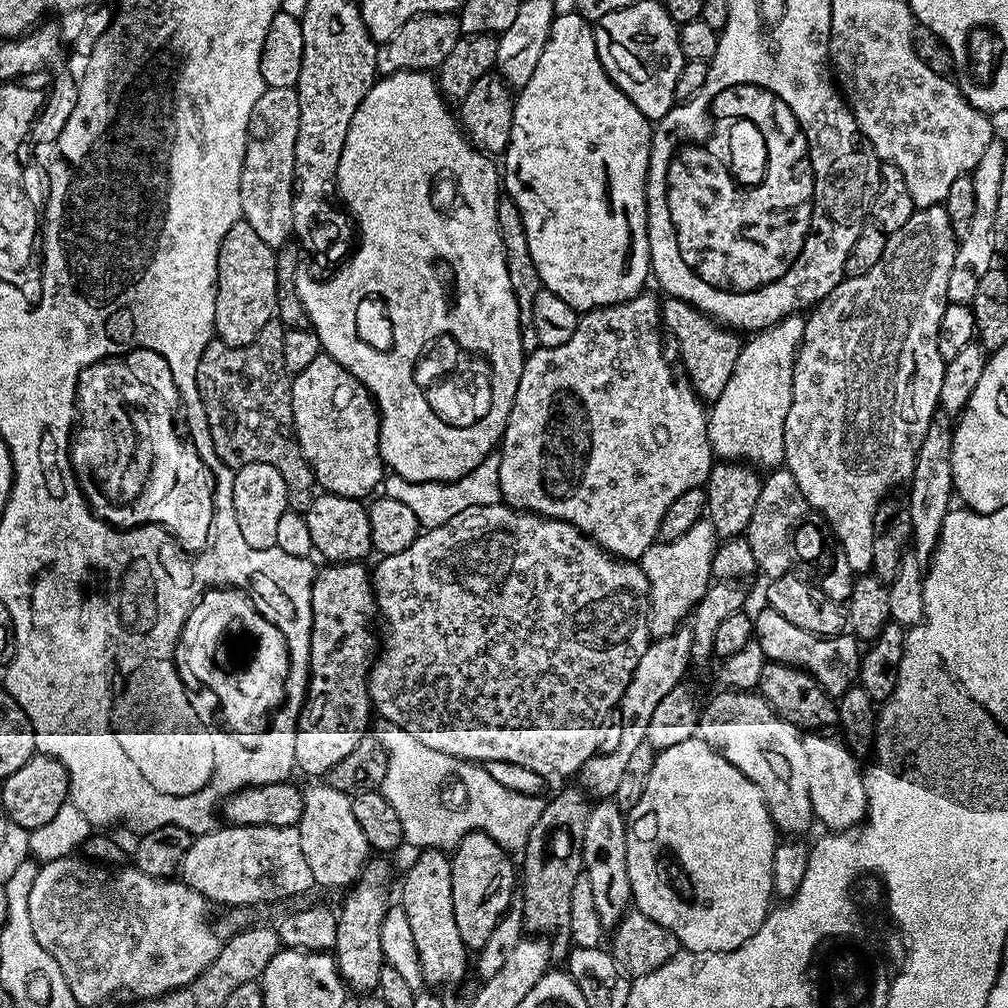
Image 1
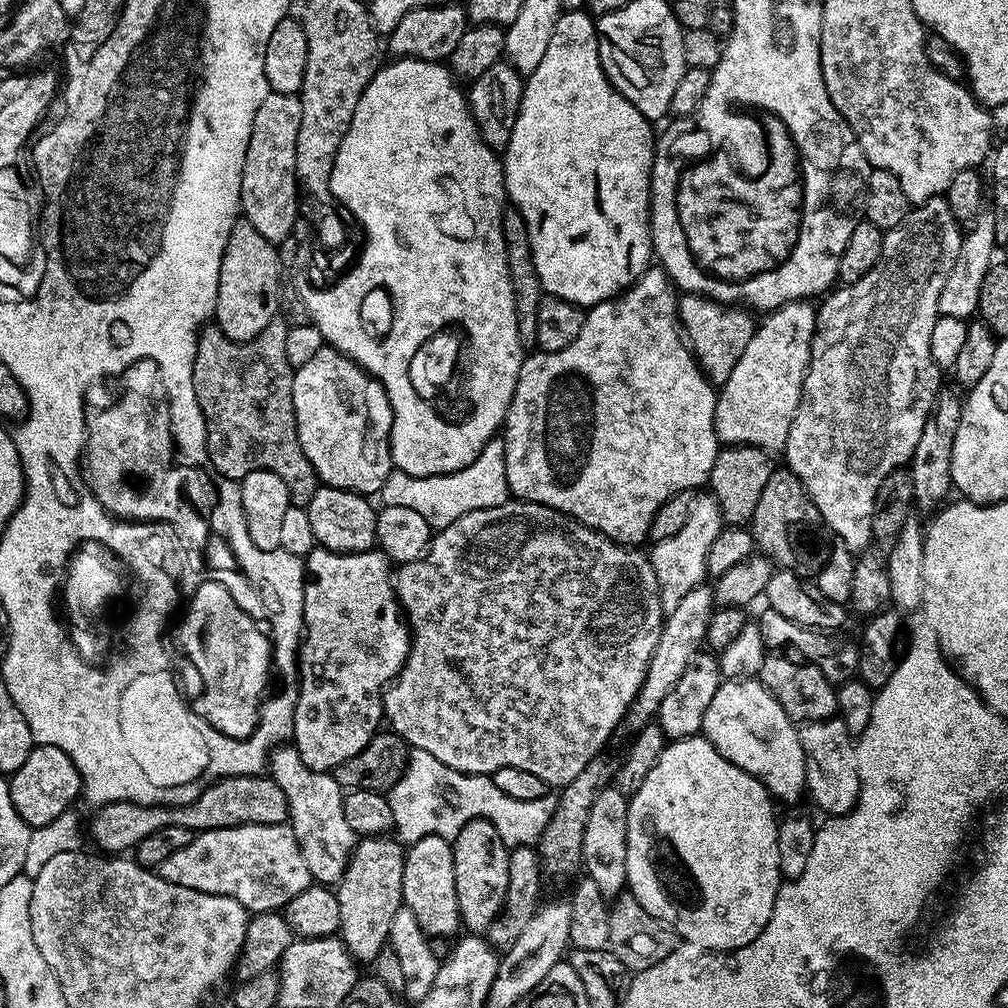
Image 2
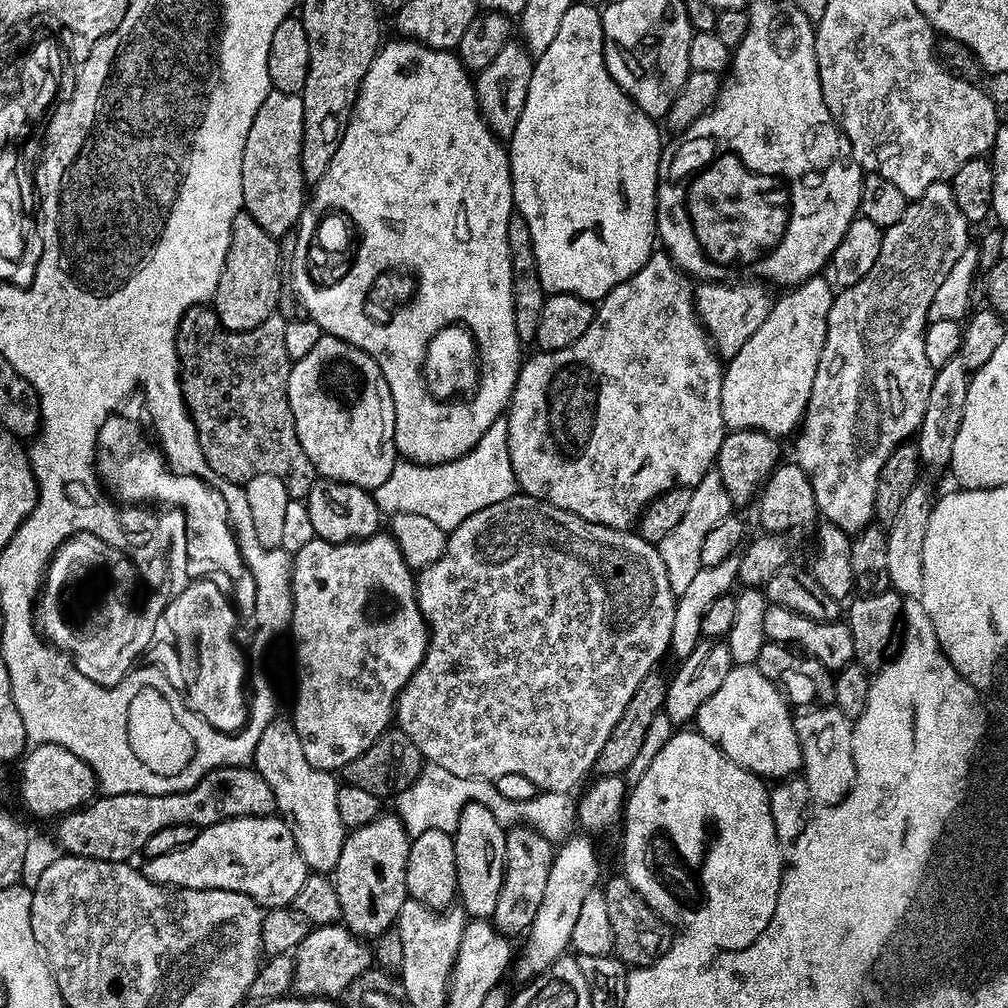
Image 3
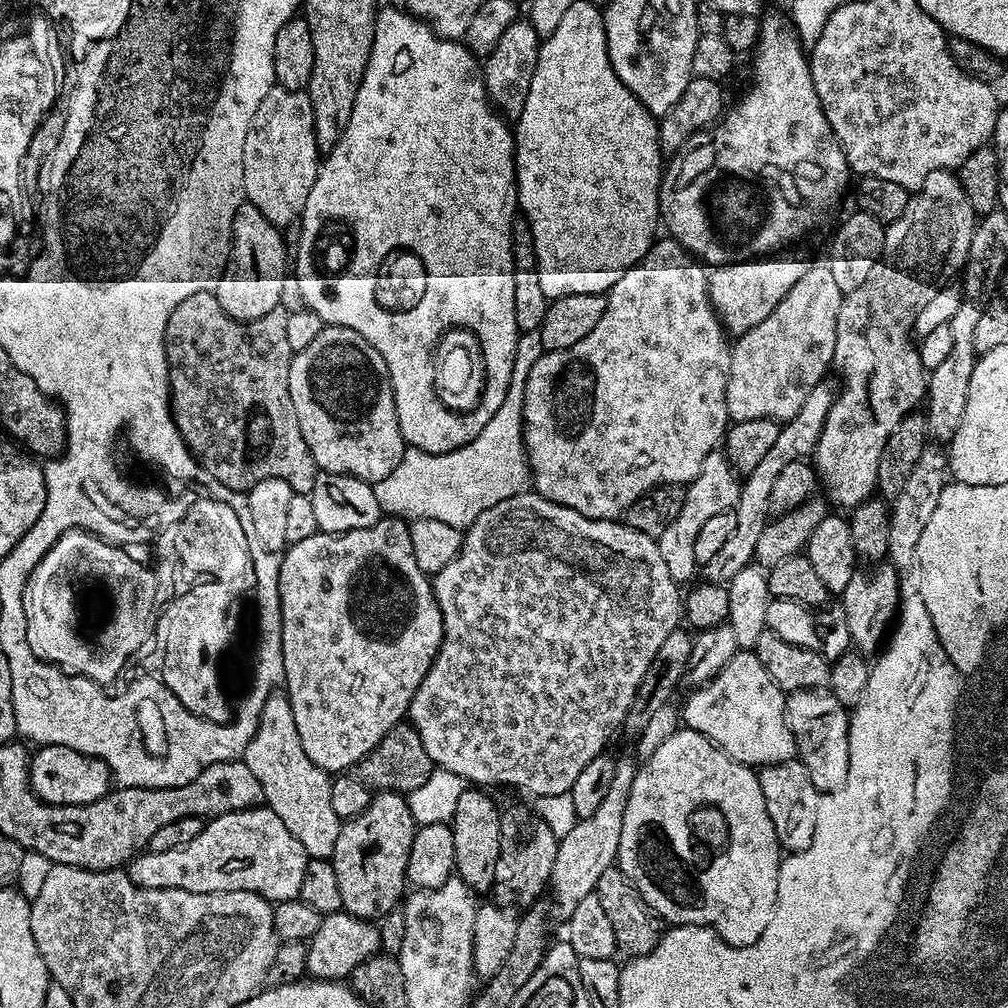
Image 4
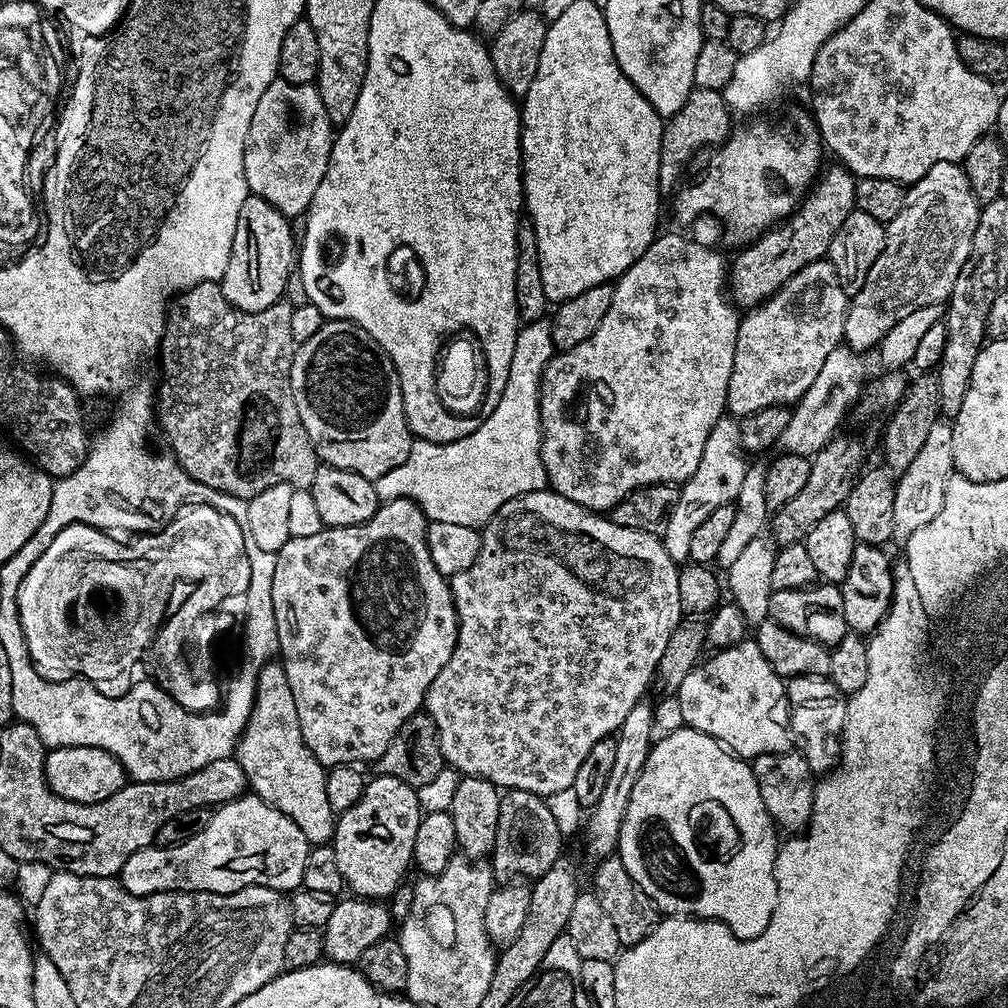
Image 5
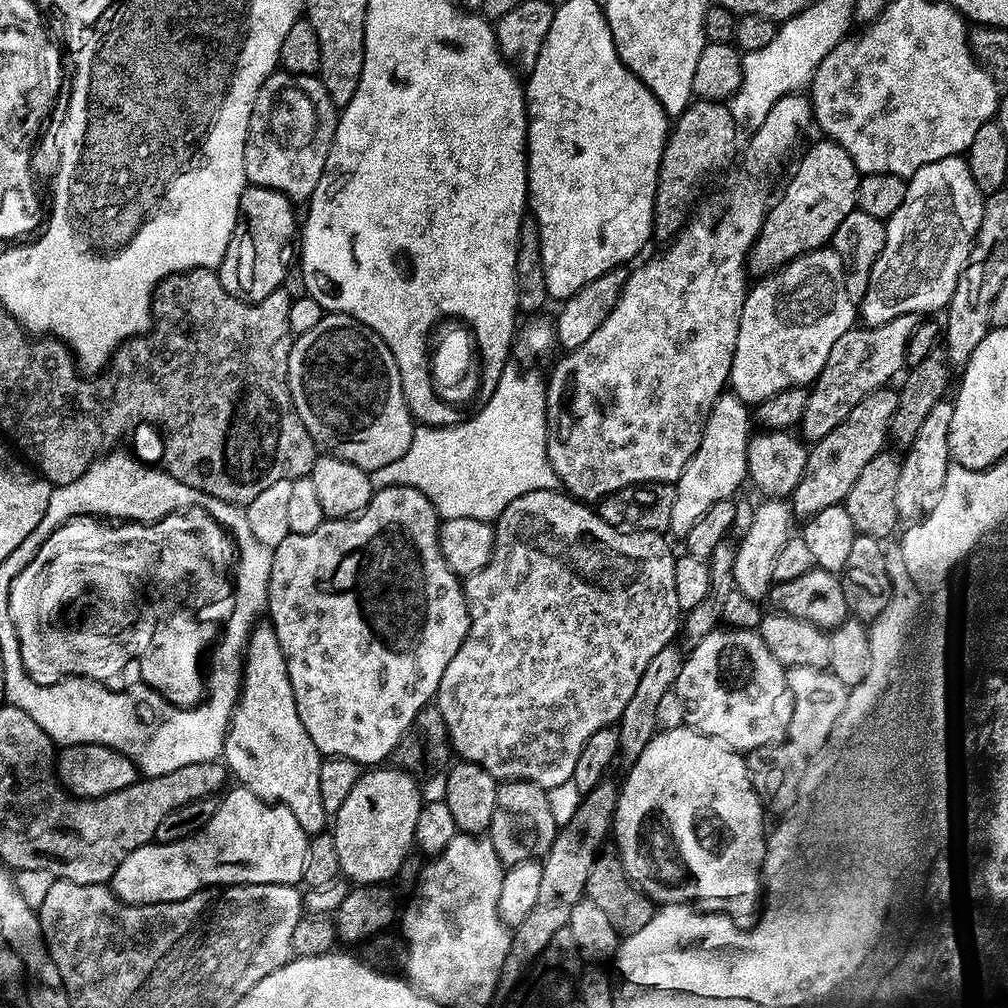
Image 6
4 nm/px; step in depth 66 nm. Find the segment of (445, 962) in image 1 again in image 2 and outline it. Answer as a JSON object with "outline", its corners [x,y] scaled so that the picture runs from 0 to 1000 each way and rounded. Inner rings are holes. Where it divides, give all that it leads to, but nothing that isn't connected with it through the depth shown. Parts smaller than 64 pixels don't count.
{"outline":[[[424,829],[411,835],[402,844],[399,891],[400,900],[405,901],[411,911],[415,911],[415,919],[419,919],[422,929],[434,931],[457,924],[454,883],[450,879],[450,847],[445,834],[437,829]]]}

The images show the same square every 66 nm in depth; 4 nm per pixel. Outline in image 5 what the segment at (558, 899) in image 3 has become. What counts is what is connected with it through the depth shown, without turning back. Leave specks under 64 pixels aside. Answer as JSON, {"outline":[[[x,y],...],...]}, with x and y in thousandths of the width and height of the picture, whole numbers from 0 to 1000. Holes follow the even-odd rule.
{"outline":[[[636,696],[621,708],[621,716],[617,716],[614,726],[610,727],[611,743],[609,744],[609,760],[605,764],[605,772],[597,784],[597,792],[582,807],[581,816],[577,821],[579,837],[583,845],[590,851],[606,849],[612,844],[615,835],[615,824],[621,808],[621,800],[625,796],[625,788],[629,784],[629,776],[633,776],[633,768],[637,768],[637,760],[641,760],[641,752],[647,746],[648,734],[645,720],[648,719],[648,699]]]}

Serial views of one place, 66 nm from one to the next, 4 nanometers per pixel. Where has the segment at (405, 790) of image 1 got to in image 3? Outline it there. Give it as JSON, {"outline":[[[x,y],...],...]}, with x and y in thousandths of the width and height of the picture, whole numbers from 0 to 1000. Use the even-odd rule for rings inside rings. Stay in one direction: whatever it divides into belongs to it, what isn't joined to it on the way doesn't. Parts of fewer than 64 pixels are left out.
{"outline":[[[425,758],[417,771],[410,776],[402,786],[392,791],[392,805],[395,807],[406,830],[419,827],[423,823],[438,823],[451,826],[454,812],[458,804],[469,796],[482,800],[490,812],[501,819],[523,819],[531,821],[540,830],[549,835],[559,835],[568,828],[572,820],[571,812],[572,795],[567,786],[542,786],[539,784],[531,787],[529,794],[507,794],[495,786],[491,777],[483,774],[467,774],[458,772],[454,768],[446,768],[446,764],[438,764],[438,760]]]}

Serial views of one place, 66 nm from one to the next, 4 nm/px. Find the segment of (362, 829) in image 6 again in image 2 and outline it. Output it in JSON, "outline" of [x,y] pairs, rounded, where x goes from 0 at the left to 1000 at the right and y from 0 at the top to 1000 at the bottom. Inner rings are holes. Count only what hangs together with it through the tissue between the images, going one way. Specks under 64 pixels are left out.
{"outline":[[[384,828],[366,829],[364,831],[358,832],[356,836],[354,836],[353,840],[349,842],[349,850],[345,853],[345,861],[341,865],[340,871],[338,871],[336,877],[332,878],[331,884],[333,886],[333,890],[335,891],[335,907],[337,908],[337,923],[335,928],[337,932],[341,934],[341,938],[345,940],[346,944],[349,945],[350,949],[352,949],[354,953],[372,953],[373,947],[377,945],[386,936],[387,919],[391,915],[391,907],[395,907],[395,903],[401,896],[401,892],[399,891],[399,863],[401,862],[401,847],[402,842],[399,840],[398,834],[396,832],[386,831]]]}

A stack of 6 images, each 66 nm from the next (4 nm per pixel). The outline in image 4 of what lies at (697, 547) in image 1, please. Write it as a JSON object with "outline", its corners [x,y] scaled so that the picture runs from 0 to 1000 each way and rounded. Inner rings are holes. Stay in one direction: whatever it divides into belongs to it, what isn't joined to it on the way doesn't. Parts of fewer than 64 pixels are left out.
{"outline":[[[711,446],[700,450],[700,458],[696,458],[696,466],[680,483],[681,498],[677,498],[677,507],[673,514],[657,526],[653,534],[655,549],[661,558],[661,565],[665,565],[665,573],[673,577],[683,575],[687,570],[691,570],[692,561],[688,554],[688,538],[692,535],[692,526],[701,518],[706,510],[716,510],[729,505],[733,498],[735,473],[722,457],[717,447]]]}

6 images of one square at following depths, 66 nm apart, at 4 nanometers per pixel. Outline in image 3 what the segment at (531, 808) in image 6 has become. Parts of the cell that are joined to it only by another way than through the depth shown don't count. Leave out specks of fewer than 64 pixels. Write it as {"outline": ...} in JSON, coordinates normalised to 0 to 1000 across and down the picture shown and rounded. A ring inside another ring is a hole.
{"outline":[[[523,819],[505,820],[503,827],[498,883],[494,883],[494,899],[490,899],[490,907],[486,912],[499,929],[513,931],[519,930],[527,921],[534,908],[534,899],[538,899],[542,875],[546,871],[550,837],[537,825]]]}

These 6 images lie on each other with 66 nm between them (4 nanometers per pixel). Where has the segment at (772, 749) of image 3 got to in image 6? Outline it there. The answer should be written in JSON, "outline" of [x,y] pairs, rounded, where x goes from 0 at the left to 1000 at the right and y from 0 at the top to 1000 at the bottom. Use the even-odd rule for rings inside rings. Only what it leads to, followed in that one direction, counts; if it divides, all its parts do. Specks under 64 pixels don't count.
{"outline":[[[711,621],[696,637],[686,640],[684,647],[669,680],[680,701],[682,721],[735,748],[783,733],[786,689],[782,668],[760,645],[753,626]]]}

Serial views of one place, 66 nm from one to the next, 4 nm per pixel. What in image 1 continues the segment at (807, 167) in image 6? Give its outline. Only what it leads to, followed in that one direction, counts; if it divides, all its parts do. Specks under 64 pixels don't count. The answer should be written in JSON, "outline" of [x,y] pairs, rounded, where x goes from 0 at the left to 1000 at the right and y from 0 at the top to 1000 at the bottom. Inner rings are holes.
{"outline":[[[660,297],[656,303],[655,316],[660,330],[671,336],[675,344],[675,357],[679,360],[682,380],[687,382],[690,392],[699,399],[711,397],[728,371],[728,363],[734,354],[736,337],[727,326],[711,319],[707,314],[699,313],[688,303],[680,298]]]}

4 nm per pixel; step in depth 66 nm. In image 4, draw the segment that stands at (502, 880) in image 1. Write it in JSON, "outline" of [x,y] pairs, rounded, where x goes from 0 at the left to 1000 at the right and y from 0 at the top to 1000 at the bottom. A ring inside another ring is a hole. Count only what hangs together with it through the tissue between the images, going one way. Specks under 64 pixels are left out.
{"outline":[[[472,780],[461,781],[458,792],[447,812],[450,827],[451,868],[461,873],[473,887],[487,886],[490,875],[490,859],[494,859],[496,846],[496,808],[497,803],[483,790],[483,785]]]}

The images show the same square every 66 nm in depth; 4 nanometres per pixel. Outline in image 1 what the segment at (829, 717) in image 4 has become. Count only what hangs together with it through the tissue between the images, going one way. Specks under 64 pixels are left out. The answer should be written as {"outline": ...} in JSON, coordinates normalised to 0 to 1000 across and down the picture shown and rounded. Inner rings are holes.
{"outline":[[[802,728],[797,731],[798,743],[800,744],[800,760],[804,772],[804,796],[806,808],[811,814],[818,817],[818,822],[825,825],[838,825],[840,821],[848,821],[861,808],[861,793],[857,783],[855,758],[847,749],[844,742],[837,737],[836,733],[825,731],[825,728]]]}

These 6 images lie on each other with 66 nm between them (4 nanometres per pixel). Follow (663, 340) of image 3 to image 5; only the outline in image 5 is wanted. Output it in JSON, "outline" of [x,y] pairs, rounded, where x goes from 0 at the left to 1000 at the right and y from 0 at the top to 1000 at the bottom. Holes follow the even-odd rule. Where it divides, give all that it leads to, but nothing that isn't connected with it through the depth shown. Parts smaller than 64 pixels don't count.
{"outline":[[[671,230],[652,233],[641,252],[637,252],[637,256],[610,279],[609,297],[605,300],[605,308],[601,308],[601,315],[597,315],[597,323],[593,323],[593,327],[574,343],[561,349],[553,348],[536,375],[536,453],[547,487],[589,509],[599,510],[631,484],[684,476],[688,466],[692,466],[692,458],[696,458],[696,446],[700,443],[700,435],[704,435],[704,427],[708,427],[722,403],[722,384],[728,367],[728,347],[735,316],[731,303],[720,289],[720,254],[718,258],[716,251]]]}

